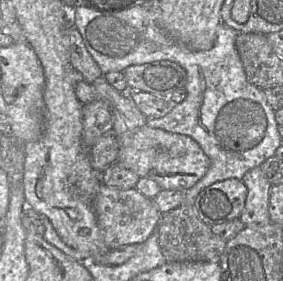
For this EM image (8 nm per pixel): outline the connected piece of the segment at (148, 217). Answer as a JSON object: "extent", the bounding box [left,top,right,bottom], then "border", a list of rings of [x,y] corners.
{"extent":[92,178,162,250],"border":[[[101,178],[92,204],[98,227],[108,250],[145,242],[156,230],[162,215],[154,200],[145,197],[135,188],[126,190],[110,188],[101,181]]]}

